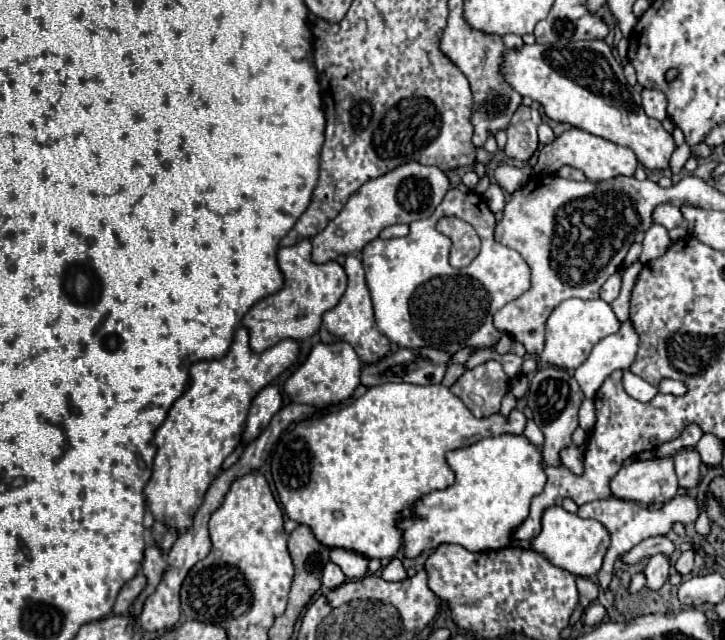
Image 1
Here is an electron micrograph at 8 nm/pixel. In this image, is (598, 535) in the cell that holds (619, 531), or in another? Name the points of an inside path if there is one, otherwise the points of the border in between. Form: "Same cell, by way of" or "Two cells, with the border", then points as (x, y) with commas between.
Two cells, with the border (577, 513), (580, 518), (597, 520), (608, 530), (610, 535), (611, 542), (604, 556), (602, 568), (597, 573), (596, 578)

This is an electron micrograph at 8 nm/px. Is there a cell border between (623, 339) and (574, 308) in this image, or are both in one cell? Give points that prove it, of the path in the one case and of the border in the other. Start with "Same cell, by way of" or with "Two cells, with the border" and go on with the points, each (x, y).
Two cells, with the border (572, 372), (588, 359), (592, 348), (600, 340), (610, 336), (610, 334), (615, 334), (620, 329), (621, 323)

